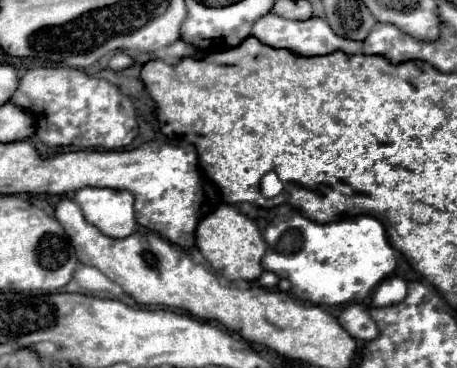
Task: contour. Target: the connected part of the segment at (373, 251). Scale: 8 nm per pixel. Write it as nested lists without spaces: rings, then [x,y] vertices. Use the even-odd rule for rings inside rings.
[[[292,211],[274,219],[264,231],[264,239],[268,249],[262,267],[274,271],[278,277],[286,277],[292,283],[292,295],[314,305],[364,301],[396,267],[394,249],[386,239],[384,225],[368,215],[320,225]]]

